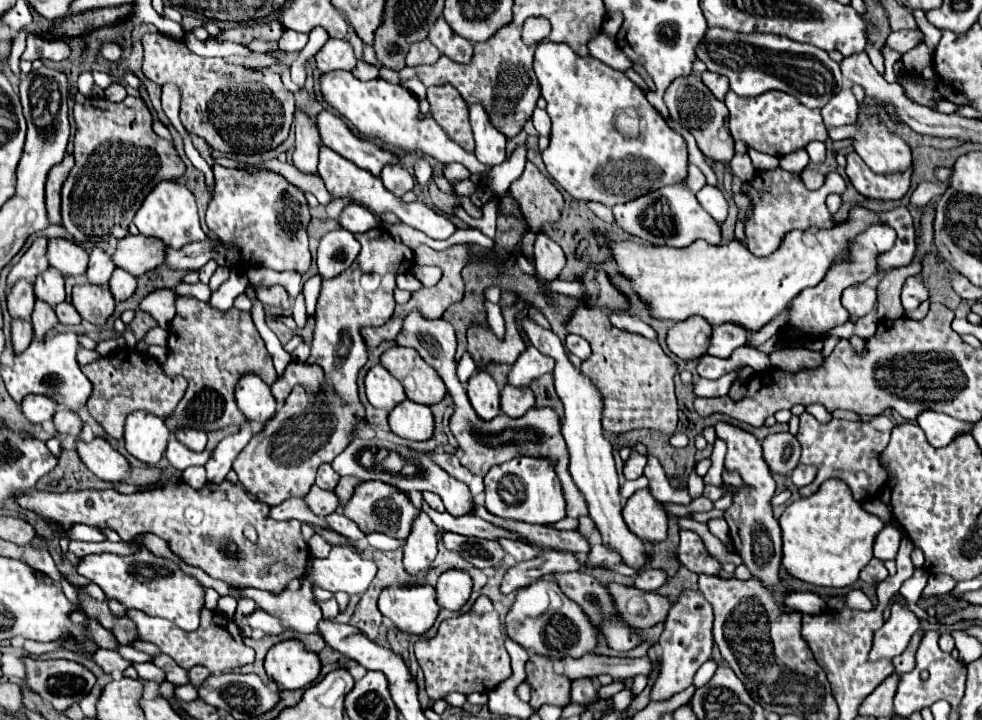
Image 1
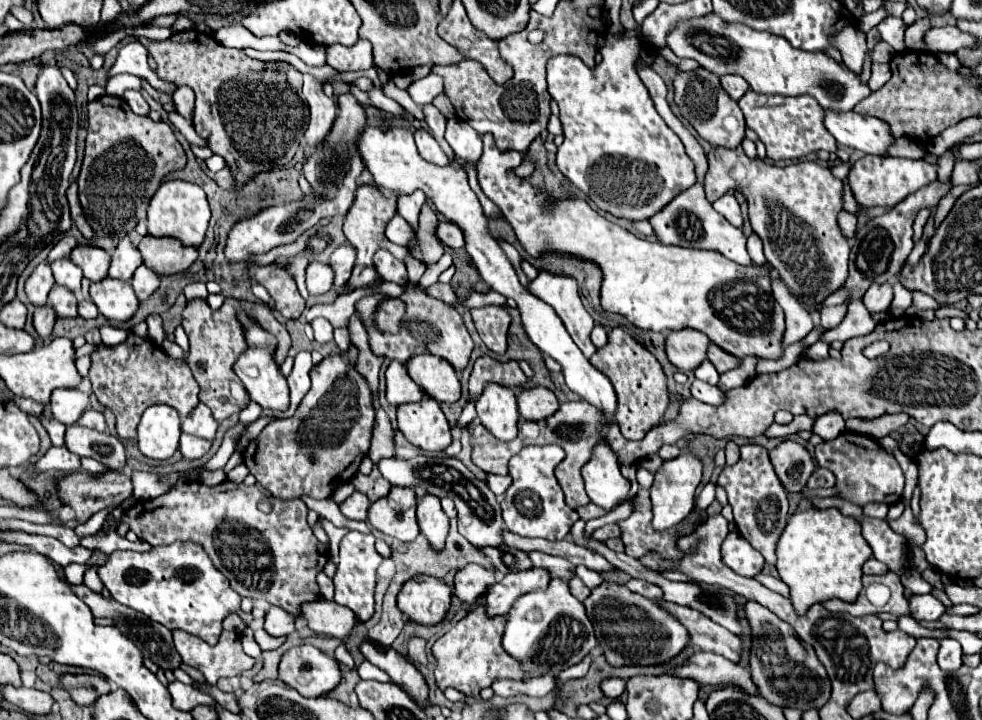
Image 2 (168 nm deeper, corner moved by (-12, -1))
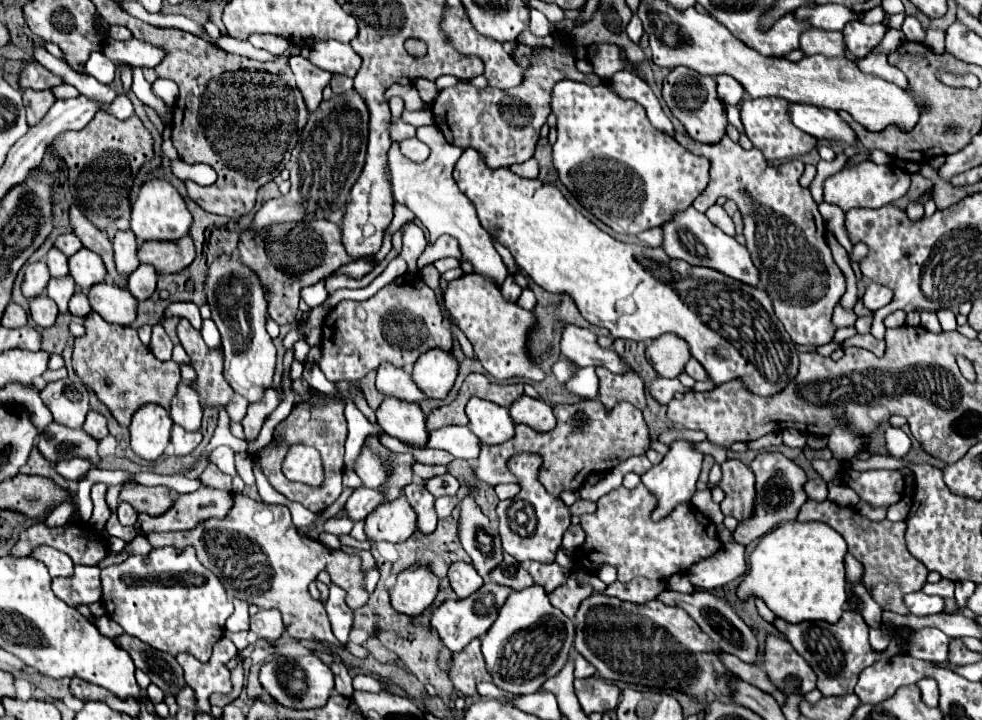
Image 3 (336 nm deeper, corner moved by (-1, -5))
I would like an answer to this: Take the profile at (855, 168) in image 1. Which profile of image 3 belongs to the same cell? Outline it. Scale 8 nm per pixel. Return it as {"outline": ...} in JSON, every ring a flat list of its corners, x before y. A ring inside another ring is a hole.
{"outline":[[861,162,855,166,843,166,837,174,829,176,825,180,823,200,839,206,843,212,851,208,881,208,905,196,907,190,909,190,909,174,899,166,893,164,877,166,873,162]]}

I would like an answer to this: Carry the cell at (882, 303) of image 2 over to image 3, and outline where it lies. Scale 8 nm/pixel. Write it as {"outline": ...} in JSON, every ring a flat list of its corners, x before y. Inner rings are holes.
{"outline":[[871,282,863,294,863,302,871,312,887,306,891,300,893,300,893,292,887,286,881,286,875,282]]}

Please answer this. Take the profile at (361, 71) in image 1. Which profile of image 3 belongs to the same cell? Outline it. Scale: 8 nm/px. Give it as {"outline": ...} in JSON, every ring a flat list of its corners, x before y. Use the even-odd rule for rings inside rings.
{"outline":[[335,74,335,76,331,78,331,90,333,90,333,94,345,94,345,92,351,92,351,90,353,90,353,78]]}

